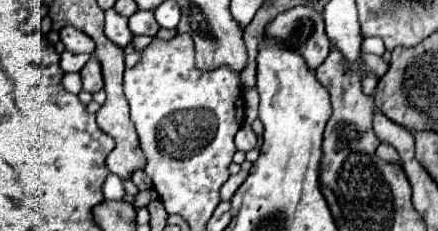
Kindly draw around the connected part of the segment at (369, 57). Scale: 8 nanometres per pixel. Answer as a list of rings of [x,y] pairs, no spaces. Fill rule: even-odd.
[[[362,54],[360,56],[360,64],[362,64],[362,68],[364,68],[366,74],[382,76],[388,70],[388,64],[380,56],[374,56],[374,54]]]

